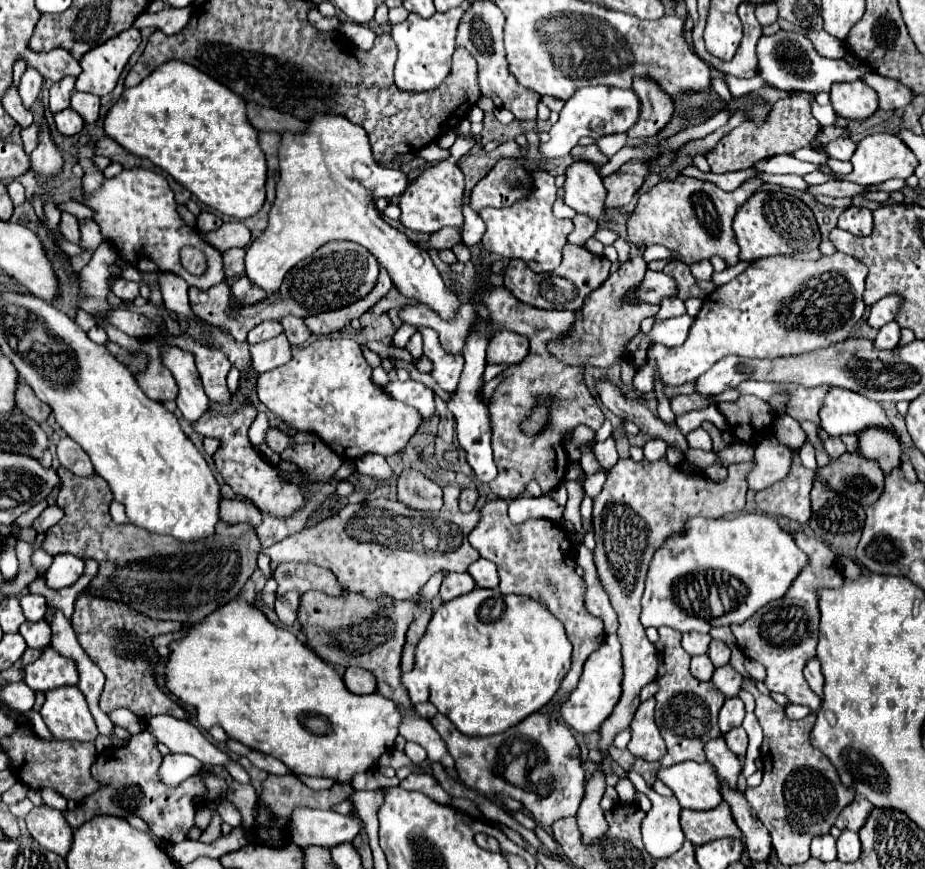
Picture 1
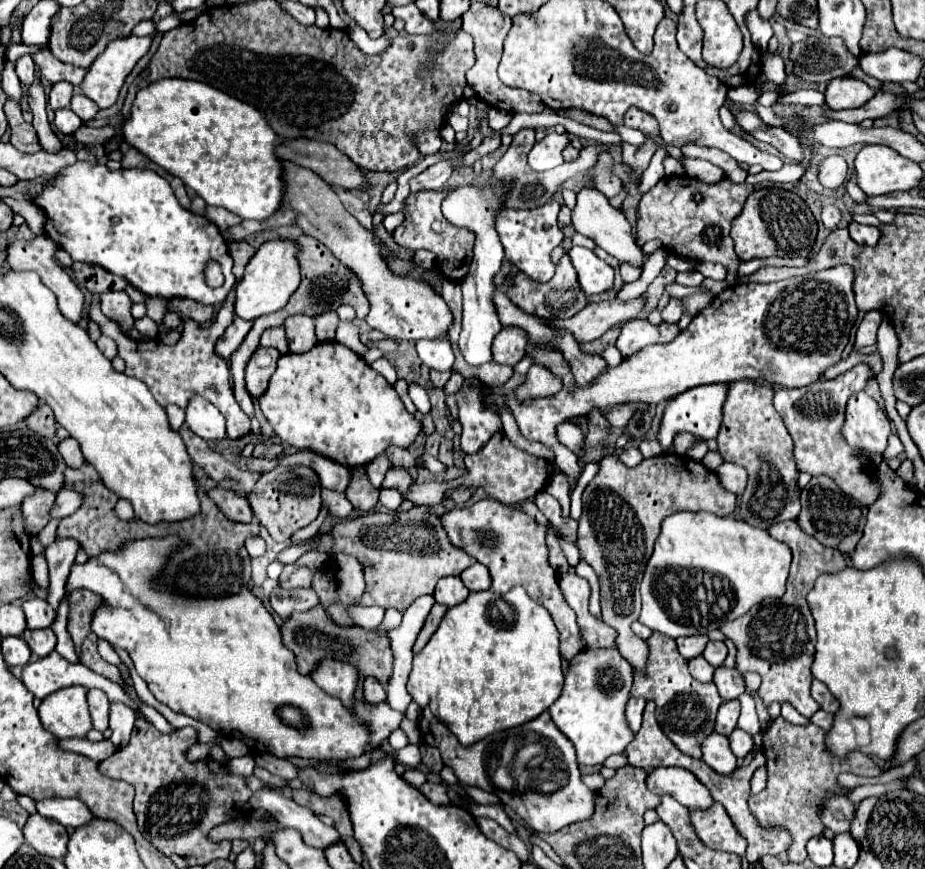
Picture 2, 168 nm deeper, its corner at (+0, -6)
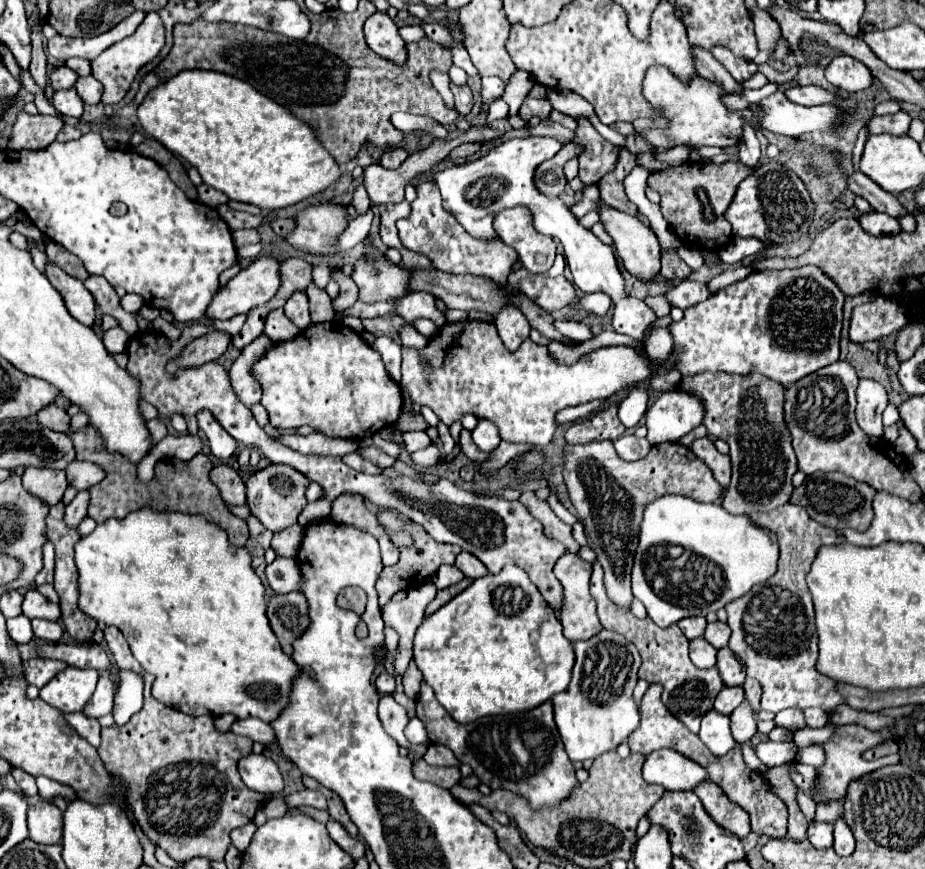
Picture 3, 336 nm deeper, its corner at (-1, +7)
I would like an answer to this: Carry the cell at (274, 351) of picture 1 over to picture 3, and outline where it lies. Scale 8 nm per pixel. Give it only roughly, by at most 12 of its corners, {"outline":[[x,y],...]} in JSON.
{"outline":[[268,336],[248,344],[230,368],[232,390],[244,406],[260,402],[252,364],[268,350]]}

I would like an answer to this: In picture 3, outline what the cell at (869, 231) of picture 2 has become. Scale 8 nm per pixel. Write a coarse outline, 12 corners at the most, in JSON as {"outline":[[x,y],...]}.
{"outline":[[874,210],[858,222],[874,236],[900,234],[896,218]]}

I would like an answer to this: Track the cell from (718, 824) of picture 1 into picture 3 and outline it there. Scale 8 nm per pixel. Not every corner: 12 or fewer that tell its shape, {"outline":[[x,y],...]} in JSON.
{"outline":[[712,780],[694,788],[708,814],[726,830],[750,834],[748,814]]}

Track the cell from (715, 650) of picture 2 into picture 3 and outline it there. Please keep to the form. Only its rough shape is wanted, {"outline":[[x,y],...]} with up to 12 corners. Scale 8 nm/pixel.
{"outline":[[726,622],[706,626],[704,638],[716,648],[724,648],[730,638]]}

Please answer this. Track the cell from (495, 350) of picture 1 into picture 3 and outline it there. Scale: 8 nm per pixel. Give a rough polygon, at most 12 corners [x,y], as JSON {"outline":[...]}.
{"outline":[[504,306],[494,316],[508,350],[516,350],[530,334],[518,306]]}

